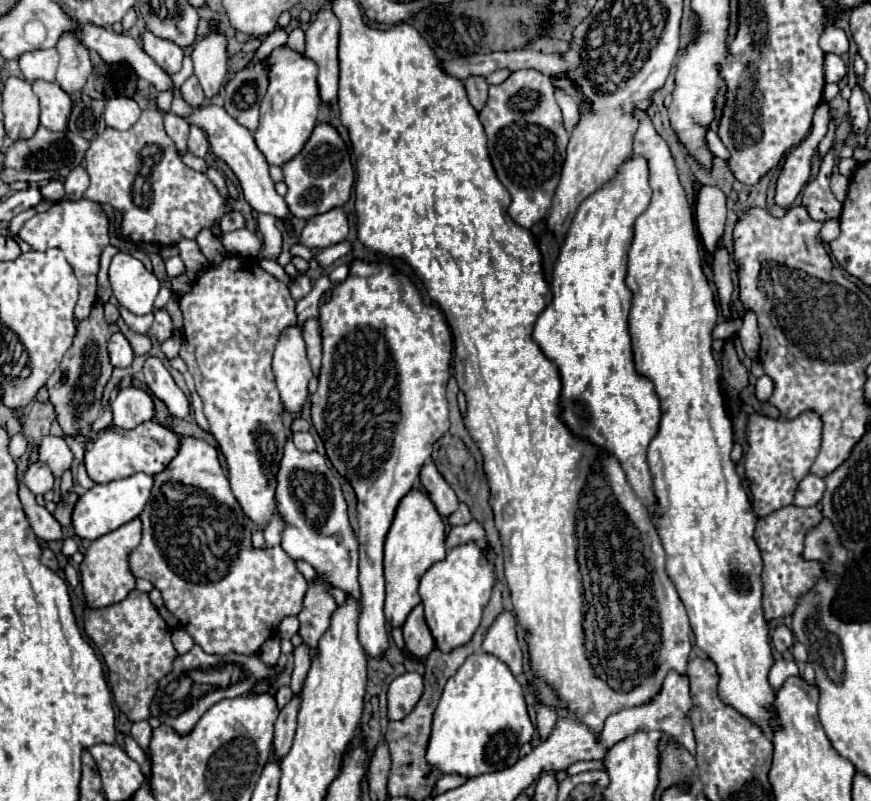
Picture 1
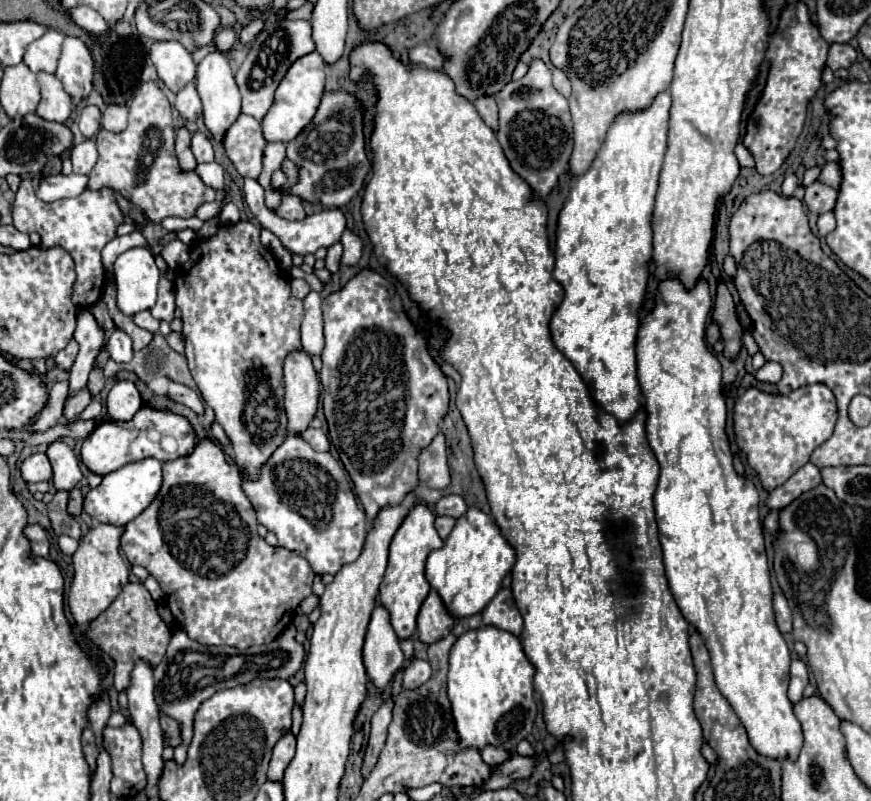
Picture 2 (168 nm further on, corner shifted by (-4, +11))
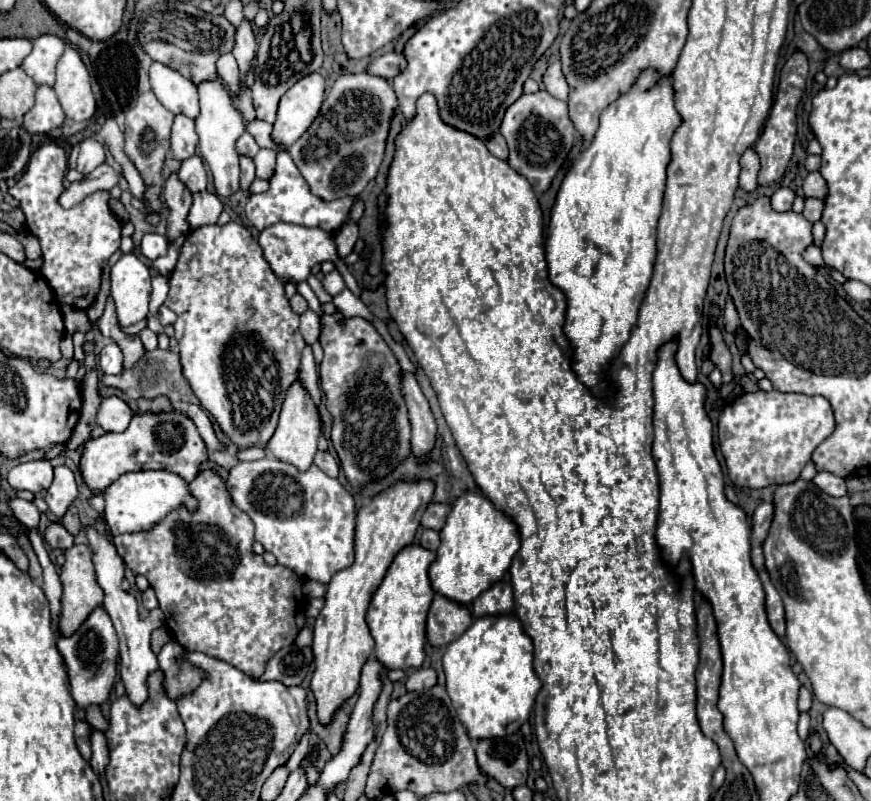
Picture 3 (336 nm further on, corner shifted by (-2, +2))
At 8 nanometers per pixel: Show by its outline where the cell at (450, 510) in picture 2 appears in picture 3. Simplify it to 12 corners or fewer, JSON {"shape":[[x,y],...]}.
{"shape":[[431,503],[421,517],[425,529],[441,531],[449,505]]}

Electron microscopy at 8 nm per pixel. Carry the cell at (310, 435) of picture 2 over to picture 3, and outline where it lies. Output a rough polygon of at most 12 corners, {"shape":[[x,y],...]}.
{"shape":[[317,451],[315,465],[329,477],[339,475],[339,463],[327,451]]}

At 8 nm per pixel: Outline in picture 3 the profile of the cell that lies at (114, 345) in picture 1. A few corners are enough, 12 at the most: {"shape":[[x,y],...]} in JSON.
{"shape":[[117,343],[99,353],[99,369],[105,375],[123,373],[123,353]]}

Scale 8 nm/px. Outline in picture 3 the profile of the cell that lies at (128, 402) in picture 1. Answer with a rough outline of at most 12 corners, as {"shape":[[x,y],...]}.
{"shape":[[107,397],[97,411],[97,423],[109,431],[125,431],[133,417],[119,397]]}

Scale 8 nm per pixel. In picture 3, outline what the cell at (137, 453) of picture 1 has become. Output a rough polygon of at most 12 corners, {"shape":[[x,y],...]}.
{"shape":[[185,411],[133,415],[85,443],[81,475],[107,489],[165,469],[193,481],[207,445]]}

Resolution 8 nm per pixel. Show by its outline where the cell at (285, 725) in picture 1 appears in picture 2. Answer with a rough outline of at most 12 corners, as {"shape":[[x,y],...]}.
{"shape":[[285,732],[269,762],[269,780],[281,780],[295,754],[295,736]]}

